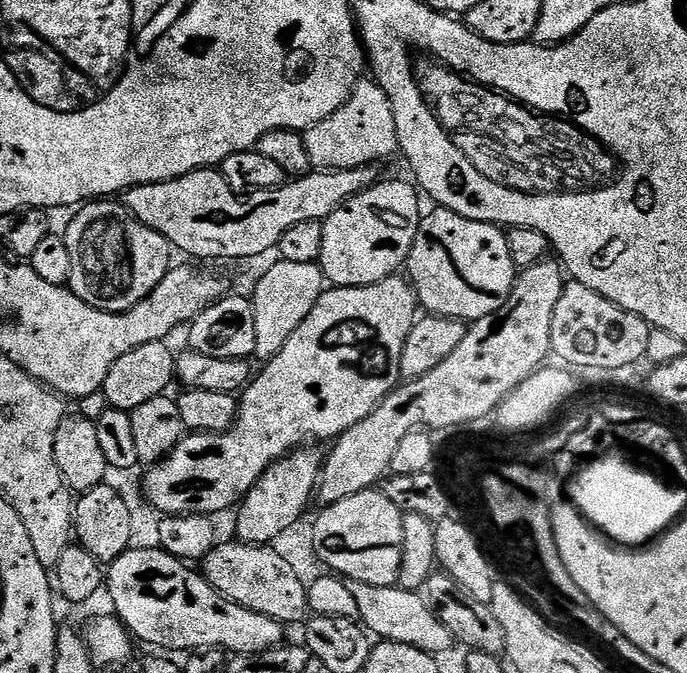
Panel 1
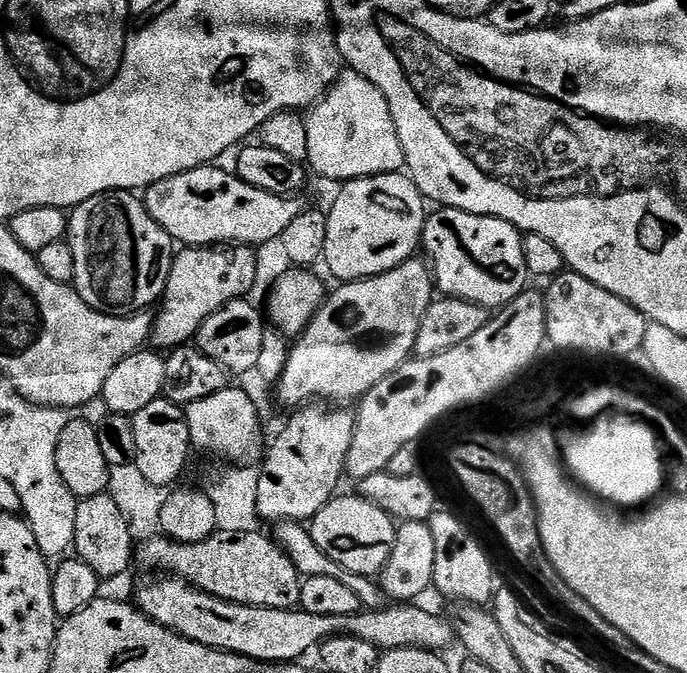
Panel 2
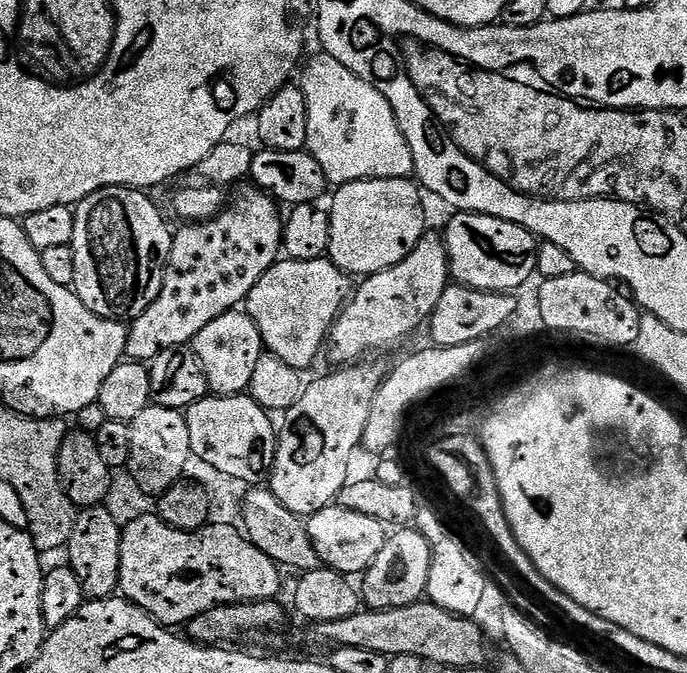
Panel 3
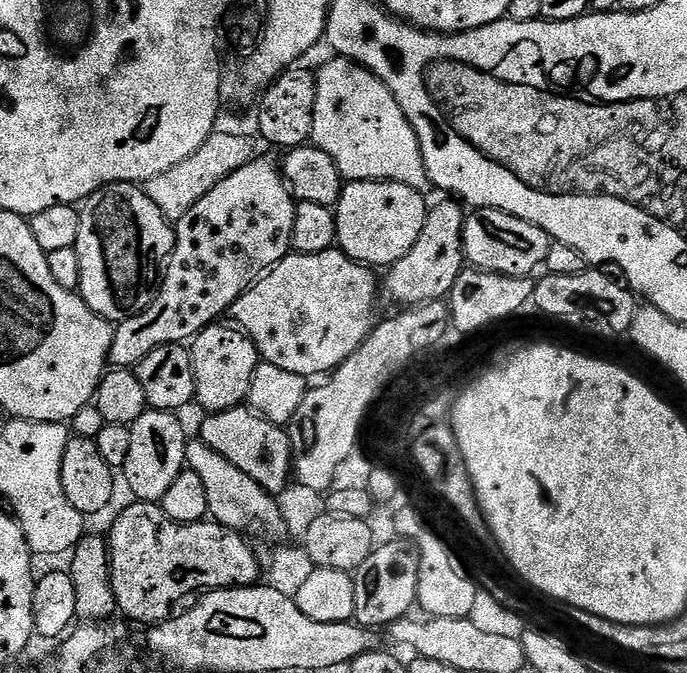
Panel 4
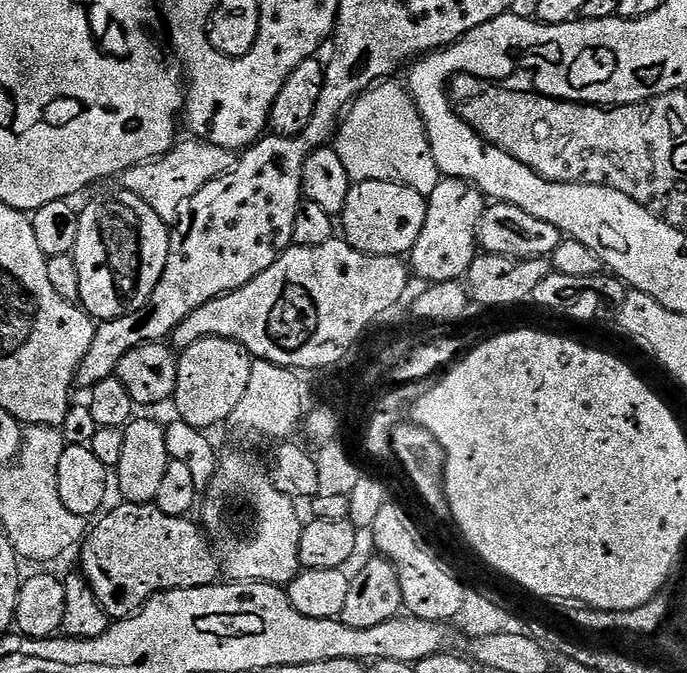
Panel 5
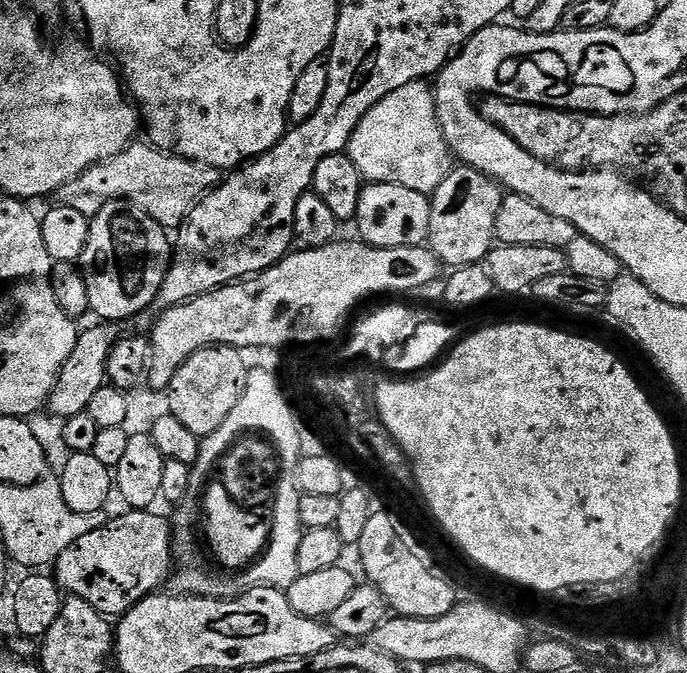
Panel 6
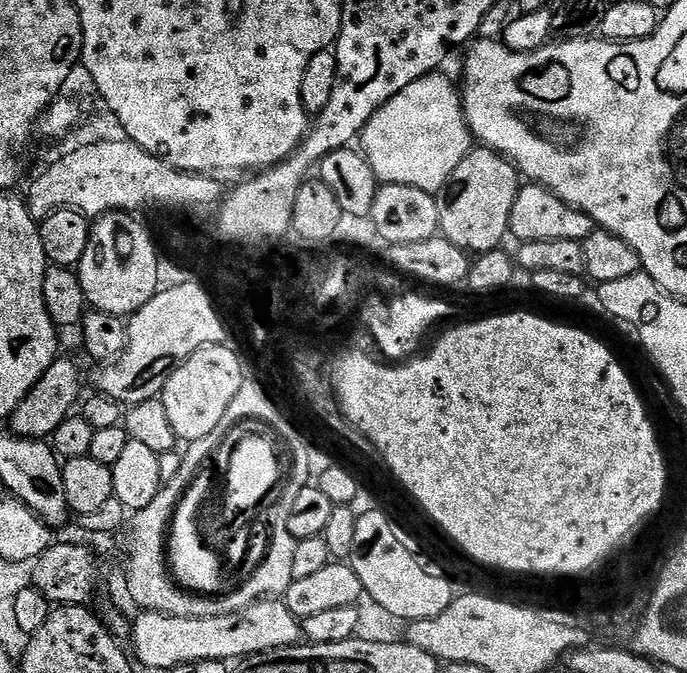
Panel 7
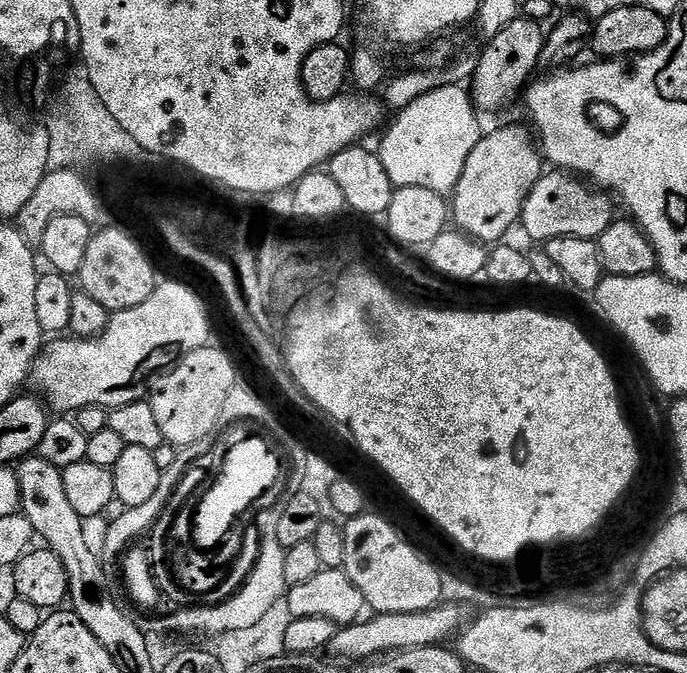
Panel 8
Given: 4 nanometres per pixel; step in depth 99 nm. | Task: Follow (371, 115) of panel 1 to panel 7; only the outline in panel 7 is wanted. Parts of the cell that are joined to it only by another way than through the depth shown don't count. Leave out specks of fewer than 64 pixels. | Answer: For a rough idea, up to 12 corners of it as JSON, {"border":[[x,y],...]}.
{"border":[[410,82],[360,133],[381,185],[440,194],[474,147],[461,93]]}

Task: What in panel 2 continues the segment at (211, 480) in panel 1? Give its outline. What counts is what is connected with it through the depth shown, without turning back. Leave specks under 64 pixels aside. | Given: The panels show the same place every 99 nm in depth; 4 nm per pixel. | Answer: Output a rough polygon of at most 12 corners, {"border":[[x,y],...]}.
{"border":[[420,258],[344,282],[289,347],[288,410],[359,401],[413,355]]}

